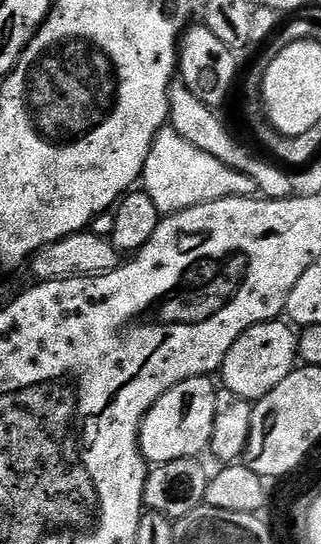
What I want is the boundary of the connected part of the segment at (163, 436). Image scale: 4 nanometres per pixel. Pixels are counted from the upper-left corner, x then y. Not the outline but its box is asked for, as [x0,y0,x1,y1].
[141,376,219,465]

